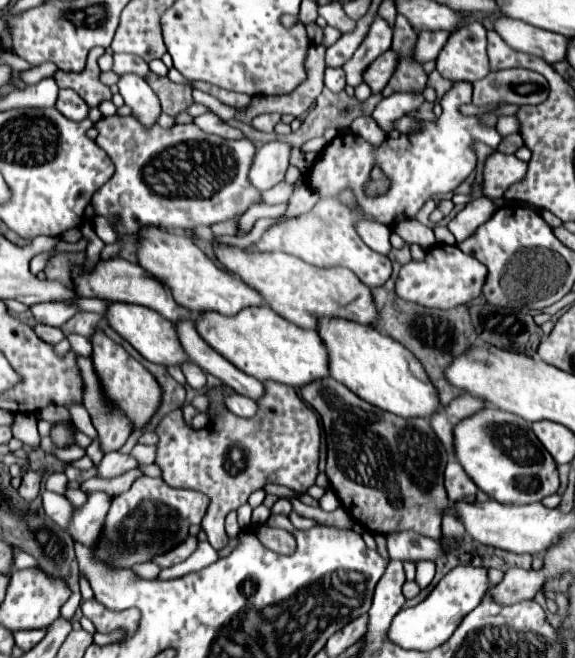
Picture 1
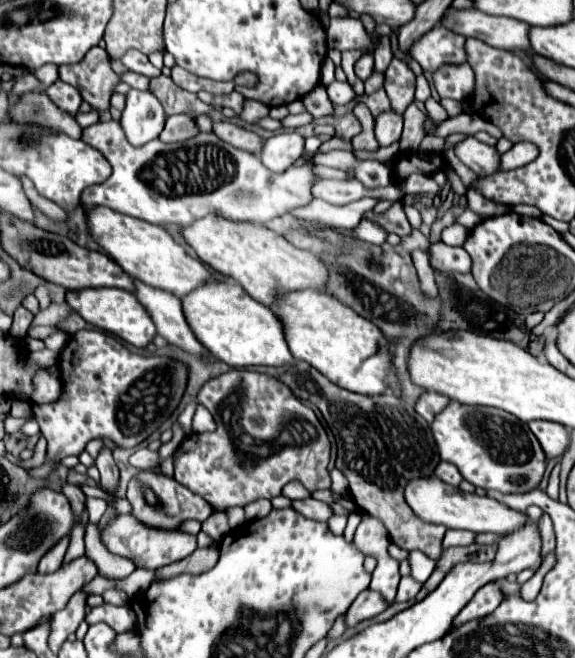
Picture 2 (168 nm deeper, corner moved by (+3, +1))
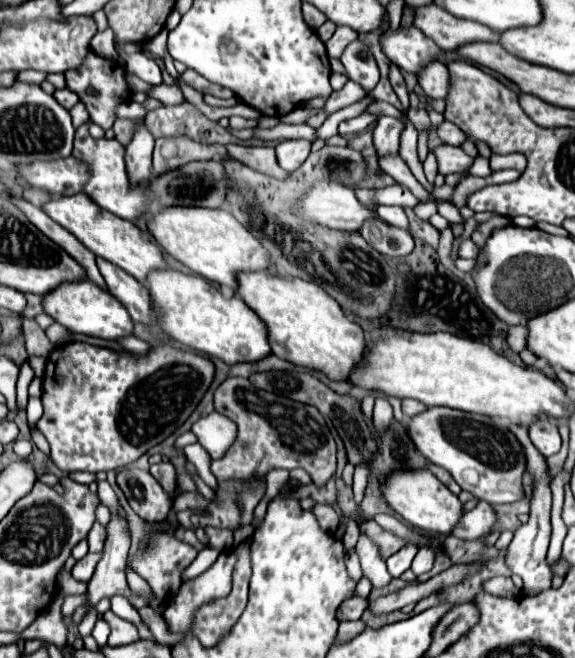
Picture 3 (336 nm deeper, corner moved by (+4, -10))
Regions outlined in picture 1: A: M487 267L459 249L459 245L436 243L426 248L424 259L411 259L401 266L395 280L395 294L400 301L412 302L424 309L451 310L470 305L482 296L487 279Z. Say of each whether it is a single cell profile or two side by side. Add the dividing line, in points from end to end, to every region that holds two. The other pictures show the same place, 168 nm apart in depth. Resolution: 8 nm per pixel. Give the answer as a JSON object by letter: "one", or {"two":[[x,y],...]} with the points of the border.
{"A":"one"}

